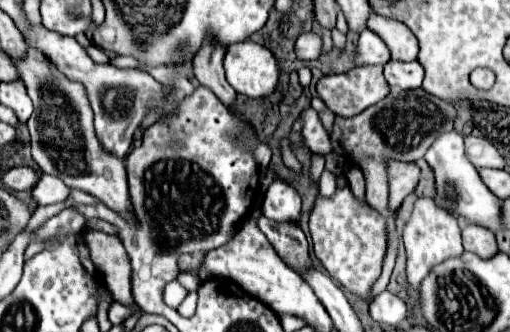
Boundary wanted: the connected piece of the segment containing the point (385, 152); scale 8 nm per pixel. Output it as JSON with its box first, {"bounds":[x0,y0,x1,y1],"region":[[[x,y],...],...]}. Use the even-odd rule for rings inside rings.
{"bounds":[331,88,457,212],"region":[[[423,88],[407,92],[389,92],[381,102],[365,108],[353,118],[335,118],[331,134],[333,150],[361,166],[367,180],[367,202],[379,212],[387,208],[387,174],[385,160],[419,160],[427,148],[445,132],[453,130],[457,110],[451,102],[427,94]]]}

